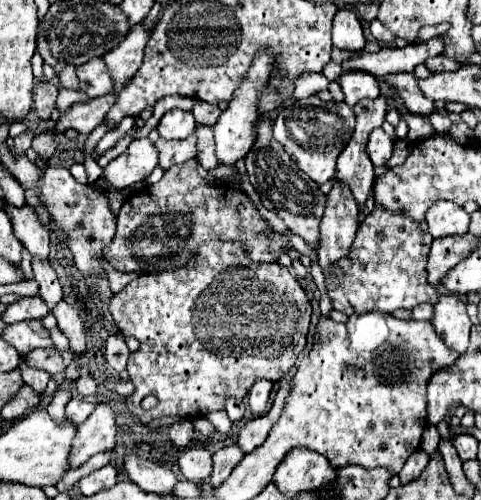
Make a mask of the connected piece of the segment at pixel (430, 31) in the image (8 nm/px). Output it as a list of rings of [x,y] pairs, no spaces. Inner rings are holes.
[[[439,24],[439,26],[425,26],[423,30],[419,30],[419,42],[425,42],[425,40],[431,40],[439,34],[445,34],[447,32],[447,24]]]

